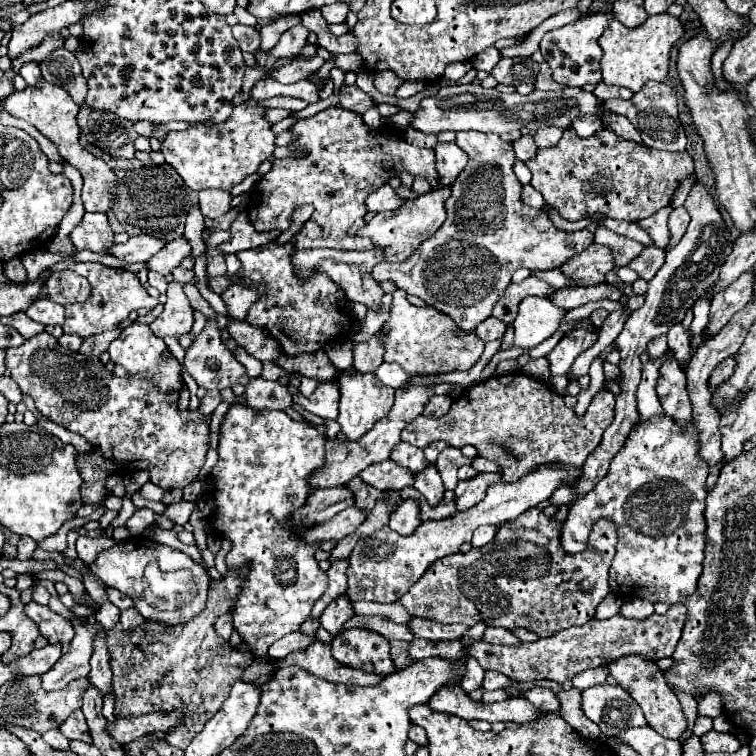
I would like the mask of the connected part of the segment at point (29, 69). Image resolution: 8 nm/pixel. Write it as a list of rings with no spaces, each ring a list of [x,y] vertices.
[[[27,63],[27,65],[23,65],[23,67],[21,67],[21,75],[23,75],[23,79],[25,79],[29,85],[37,83],[37,79],[41,79],[39,63]]]

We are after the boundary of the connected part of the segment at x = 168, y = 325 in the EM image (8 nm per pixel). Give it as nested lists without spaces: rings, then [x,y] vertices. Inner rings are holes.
[[[169,283],[167,287],[167,303],[163,307],[163,313],[151,323],[151,329],[157,337],[175,337],[189,333],[193,327],[193,309],[189,305],[189,299],[183,291],[183,283]]]

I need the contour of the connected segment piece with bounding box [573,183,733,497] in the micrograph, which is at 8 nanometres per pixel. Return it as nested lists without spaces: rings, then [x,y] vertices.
[[[695,183],[691,187],[683,207],[687,209],[687,213],[691,217],[687,233],[677,243],[677,247],[671,247],[667,251],[665,265],[649,281],[649,291],[645,295],[645,303],[627,319],[621,335],[617,337],[617,345],[619,345],[619,353],[621,353],[621,361],[619,361],[621,393],[615,395],[615,399],[617,399],[615,419],[605,429],[605,435],[603,435],[599,447],[593,451],[593,455],[589,455],[589,459],[583,465],[585,475],[581,477],[581,483],[577,483],[577,487],[573,487],[579,493],[579,497],[583,497],[587,491],[591,491],[599,483],[599,479],[603,479],[607,475],[613,457],[619,453],[619,449],[623,447],[623,443],[625,443],[630,432],[639,421],[636,392],[641,379],[641,370],[643,369],[643,365],[639,361],[639,355],[645,351],[645,347],[647,347],[647,343],[651,339],[655,339],[659,335],[665,335],[669,331],[669,327],[673,327],[675,323],[683,321],[685,313],[695,305],[697,299],[703,297],[705,289],[709,289],[715,283],[715,279],[719,277],[721,265],[725,263],[725,259],[733,251],[731,233],[729,233],[729,229],[727,229],[719,209],[717,209],[713,197],[709,195],[705,185]]]

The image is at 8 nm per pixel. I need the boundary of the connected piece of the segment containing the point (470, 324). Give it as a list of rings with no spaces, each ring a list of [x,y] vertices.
[[[459,131],[455,143],[457,143],[457,147],[461,147],[461,149],[469,155],[469,161],[467,161],[465,169],[461,171],[461,175],[457,177],[457,181],[451,185],[451,197],[445,201],[445,211],[447,211],[445,223],[441,225],[441,229],[437,231],[437,235],[433,235],[433,237],[429,237],[425,243],[421,243],[421,247],[409,257],[409,261],[405,261],[405,263],[385,263],[385,261],[383,261],[383,263],[379,263],[377,267],[373,267],[373,279],[377,279],[379,283],[381,283],[381,281],[393,281],[393,283],[397,285],[397,289],[403,289],[405,293],[411,293],[411,295],[417,295],[417,297],[425,299],[425,301],[427,301],[429,305],[433,305],[437,311],[449,315],[449,317],[457,323],[457,327],[459,327],[461,331],[469,333],[469,331],[475,331],[475,327],[477,327],[481,321],[485,321],[487,317],[491,317],[495,303],[501,299],[501,295],[505,293],[507,285],[511,283],[511,275],[513,275],[519,267],[527,267],[527,269],[531,269],[531,271],[559,269],[559,267],[565,265],[569,259],[573,259],[573,257],[579,255],[579,253],[583,253],[583,251],[593,243],[595,237],[593,237],[593,233],[587,231],[587,229],[585,229],[585,231],[575,231],[575,233],[559,231],[559,229],[555,229],[555,227],[551,225],[551,221],[549,221],[549,217],[547,217],[547,213],[545,213],[543,209],[531,209],[531,207],[523,205],[523,201],[521,201],[521,183],[519,183],[519,179],[517,179],[515,173],[513,173],[513,165],[515,165],[517,157],[515,157],[513,145],[511,145],[509,141],[501,139],[501,137],[495,135],[495,133],[485,133],[485,135],[481,135],[481,133],[475,133],[475,131]]]

